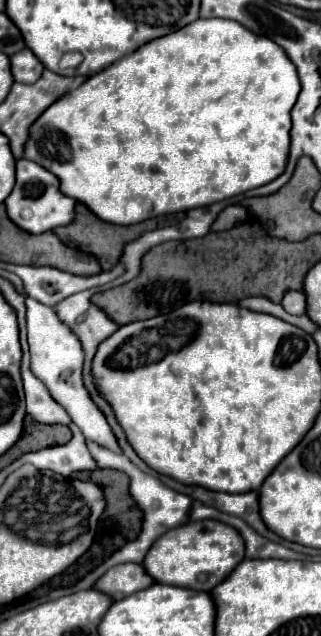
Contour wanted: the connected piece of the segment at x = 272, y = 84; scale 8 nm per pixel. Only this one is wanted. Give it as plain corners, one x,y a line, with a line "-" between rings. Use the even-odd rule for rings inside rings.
196,19
196,23
190,23
188,27
182,27
172,35
164,35
160,39
152,39
152,43
144,43
144,47
138,47
132,55
120,59
118,63
114,63
114,67
106,67
104,71
88,77
78,87
72,87
72,91
68,91
64,97
52,103
44,111
44,115
40,115
40,119
36,119
30,125
28,141
24,145
22,157
42,165
46,171
56,175
60,181
60,191
66,197
72,197
74,201
84,203
102,221
116,223
116,225
132,225
158,215
212,205
216,201
246,193
250,189
256,189
260,185
274,181
286,169
288,147
290,147
290,127
292,127
290,109
294,107
298,93
300,93
300,81
298,81
296,67
292,65
284,49
280,49
272,39
256,35
236,21

